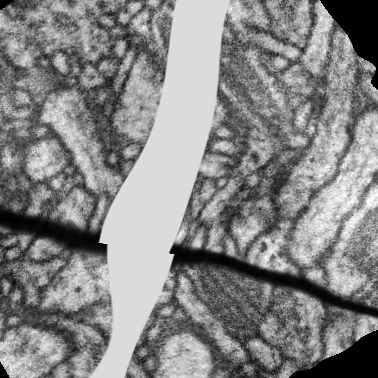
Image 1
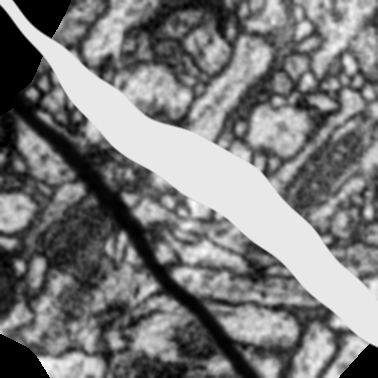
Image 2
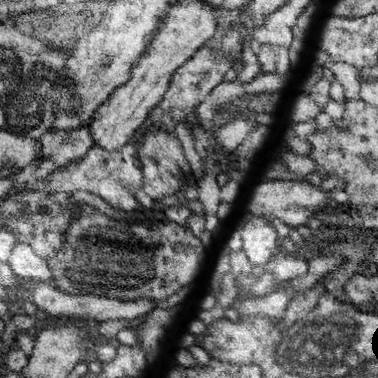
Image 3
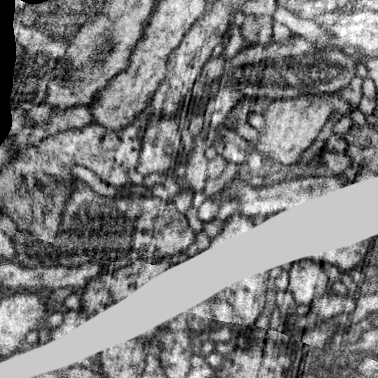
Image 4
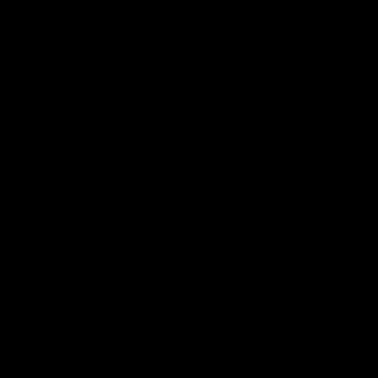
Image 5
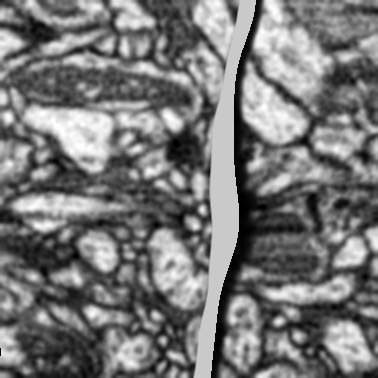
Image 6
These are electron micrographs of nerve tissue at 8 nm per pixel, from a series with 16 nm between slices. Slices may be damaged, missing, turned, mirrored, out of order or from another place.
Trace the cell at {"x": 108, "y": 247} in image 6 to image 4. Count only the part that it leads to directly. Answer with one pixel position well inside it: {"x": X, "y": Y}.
{"x": 307, "y": 281}

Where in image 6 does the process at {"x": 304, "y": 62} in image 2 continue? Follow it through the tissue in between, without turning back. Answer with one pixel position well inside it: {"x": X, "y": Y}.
{"x": 48, "y": 173}

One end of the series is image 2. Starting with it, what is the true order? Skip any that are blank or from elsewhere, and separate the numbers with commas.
2, 1, 4, 3, 6

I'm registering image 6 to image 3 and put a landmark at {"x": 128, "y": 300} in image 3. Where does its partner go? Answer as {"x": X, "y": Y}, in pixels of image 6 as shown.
{"x": 272, "y": 284}

